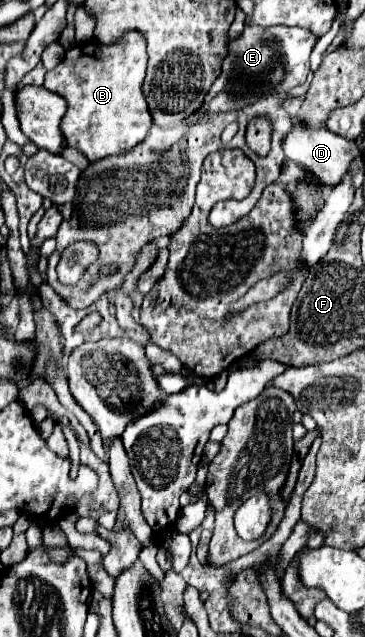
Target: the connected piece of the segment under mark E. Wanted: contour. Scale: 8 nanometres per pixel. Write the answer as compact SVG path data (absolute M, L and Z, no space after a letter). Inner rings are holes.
M247 26L243 36L229 42L229 54L223 60L223 72L211 86L205 102L201 108L207 110L239 110L247 104L259 100L261 96L273 92L289 92L291 88L303 84L309 74L309 54L315 48L317 38L303 30L303 28L261 28L261 26ZM275 60L283 66L283 76L279 82L271 82L273 64ZM257 78L257 80L251 80Z

